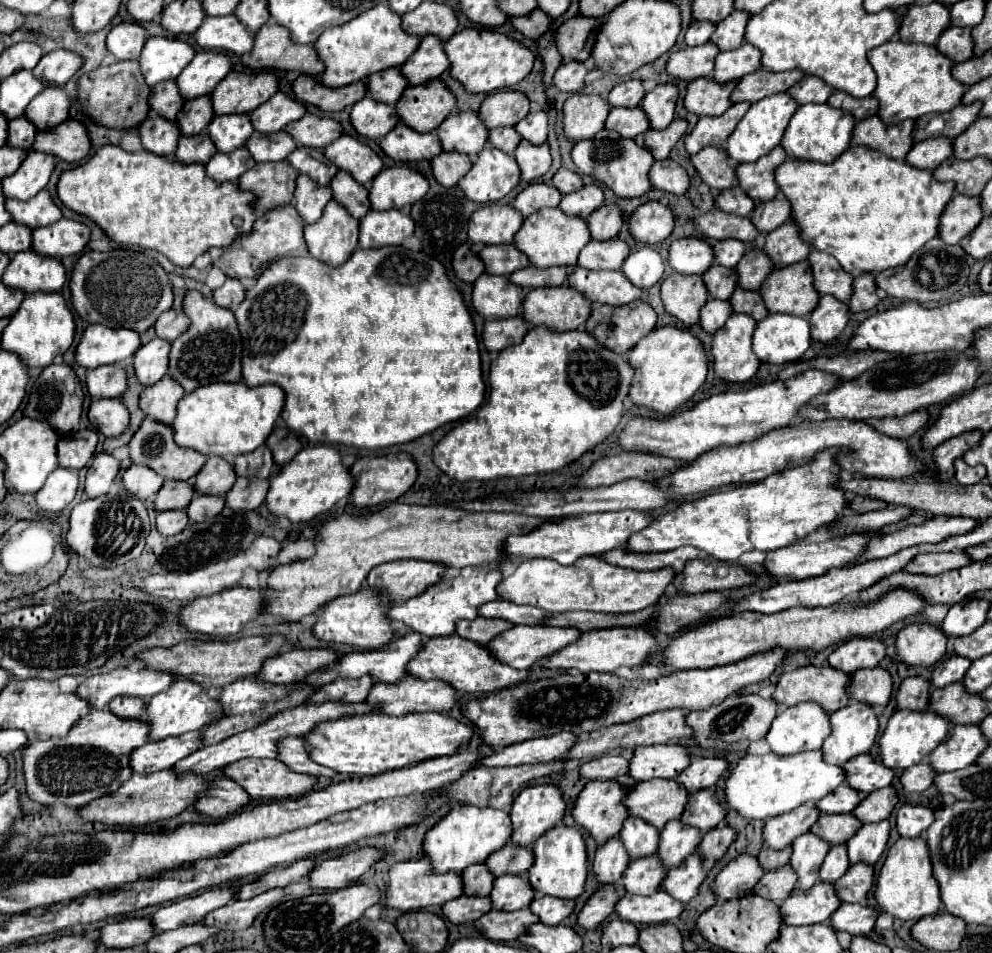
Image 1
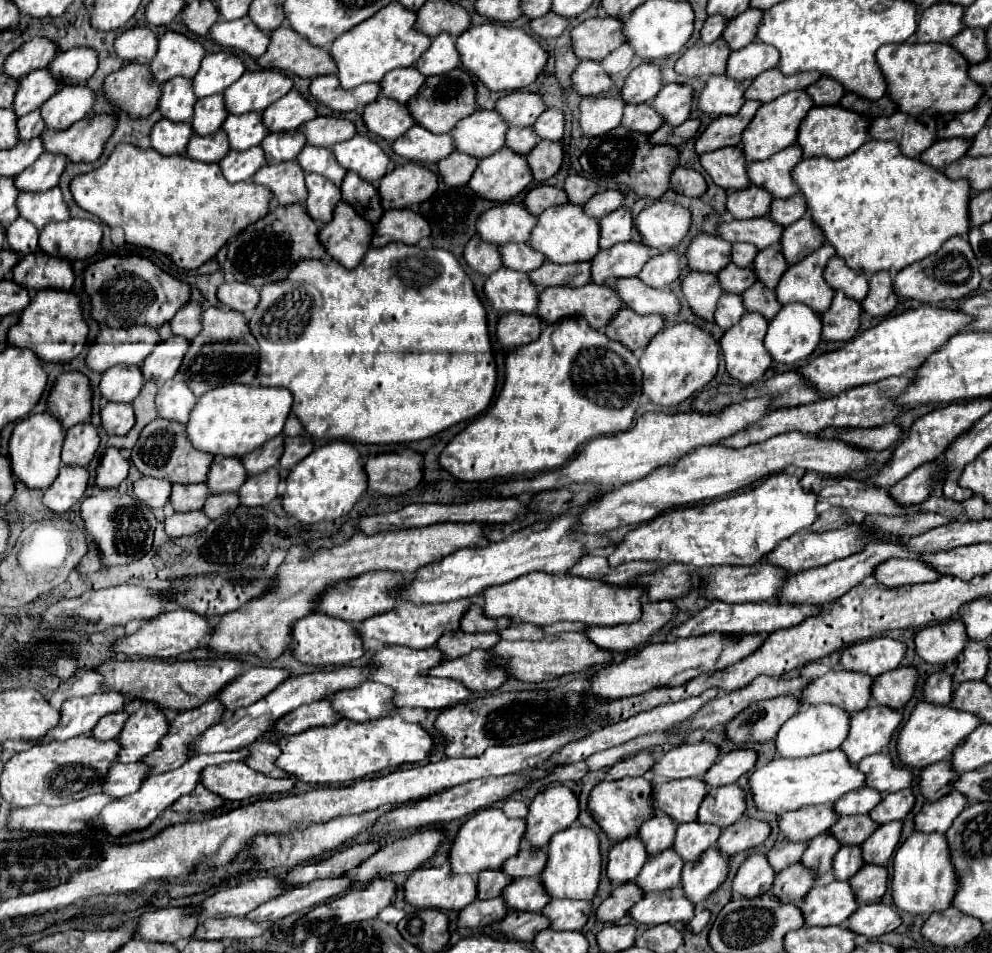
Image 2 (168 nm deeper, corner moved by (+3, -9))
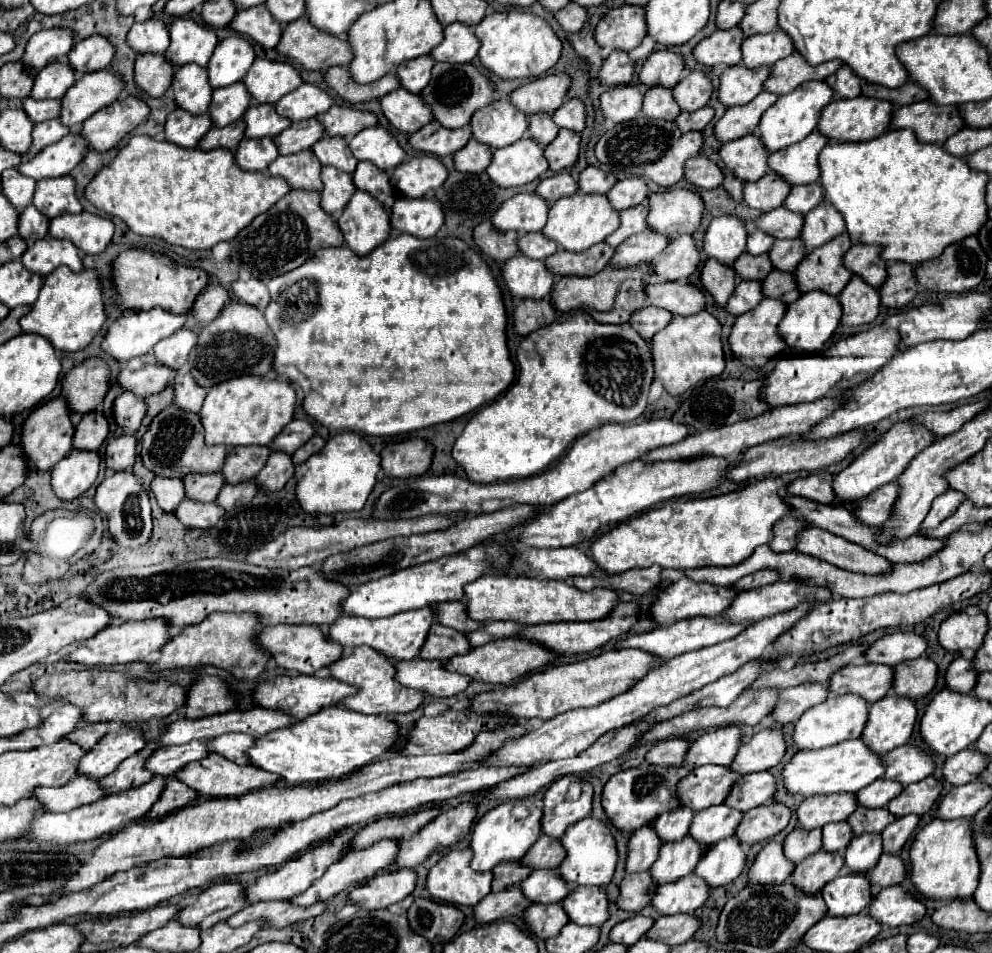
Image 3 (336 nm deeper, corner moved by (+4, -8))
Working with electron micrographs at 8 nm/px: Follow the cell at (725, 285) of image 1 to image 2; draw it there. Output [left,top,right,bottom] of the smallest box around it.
[719,264,757,294]

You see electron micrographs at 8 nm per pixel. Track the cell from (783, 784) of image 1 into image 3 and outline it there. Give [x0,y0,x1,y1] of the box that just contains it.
[780,739,884,797]

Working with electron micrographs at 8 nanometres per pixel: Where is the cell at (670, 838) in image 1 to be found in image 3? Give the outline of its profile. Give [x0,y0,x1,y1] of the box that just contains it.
[688,805,742,847]

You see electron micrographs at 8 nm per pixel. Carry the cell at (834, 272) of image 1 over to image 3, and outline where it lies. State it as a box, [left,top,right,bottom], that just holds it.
[844,245,886,287]

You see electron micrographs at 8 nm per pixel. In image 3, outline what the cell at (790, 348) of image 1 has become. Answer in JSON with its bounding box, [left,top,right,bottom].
[778,291,840,353]

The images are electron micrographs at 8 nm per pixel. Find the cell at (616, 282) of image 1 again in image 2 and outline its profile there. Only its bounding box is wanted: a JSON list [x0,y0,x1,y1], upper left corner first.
[615,278,681,316]

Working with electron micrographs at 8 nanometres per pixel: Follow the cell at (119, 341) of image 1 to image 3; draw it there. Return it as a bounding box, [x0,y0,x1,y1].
[102,309,186,363]

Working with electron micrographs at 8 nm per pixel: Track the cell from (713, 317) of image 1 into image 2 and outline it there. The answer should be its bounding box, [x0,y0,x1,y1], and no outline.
[715,294,745,330]

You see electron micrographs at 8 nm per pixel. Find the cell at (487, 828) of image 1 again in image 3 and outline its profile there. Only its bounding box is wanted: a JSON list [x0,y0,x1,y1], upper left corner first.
[470,801,542,871]

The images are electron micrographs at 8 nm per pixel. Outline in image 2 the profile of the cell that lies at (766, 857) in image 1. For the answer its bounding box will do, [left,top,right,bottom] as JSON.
[767,840,807,872]

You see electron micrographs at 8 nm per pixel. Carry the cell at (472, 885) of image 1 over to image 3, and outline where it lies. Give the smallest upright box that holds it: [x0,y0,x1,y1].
[492,863,532,891]

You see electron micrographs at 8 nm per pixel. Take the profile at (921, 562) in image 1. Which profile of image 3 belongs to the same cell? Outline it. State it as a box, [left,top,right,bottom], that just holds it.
[796,527,890,573]

